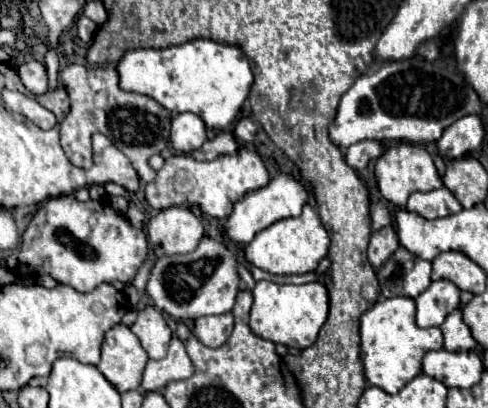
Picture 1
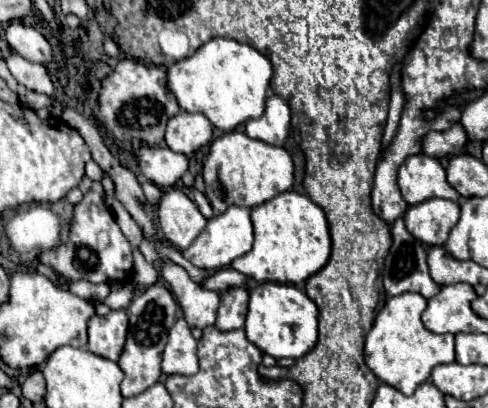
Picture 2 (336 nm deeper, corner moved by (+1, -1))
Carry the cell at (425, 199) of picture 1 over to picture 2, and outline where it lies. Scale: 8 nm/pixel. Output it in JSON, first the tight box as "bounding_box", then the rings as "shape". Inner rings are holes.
{"bounding_box":[404,198,460,246],"shape":[[[430,198],[422,204],[410,206],[404,214],[408,232],[430,246],[440,246],[448,240],[450,230],[460,218],[460,206],[452,200]]]}

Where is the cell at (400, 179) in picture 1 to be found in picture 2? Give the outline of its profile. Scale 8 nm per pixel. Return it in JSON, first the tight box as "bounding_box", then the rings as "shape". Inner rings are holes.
{"bounding_box":[398,154,460,206],"shape":[[[428,154],[408,156],[398,170],[398,186],[402,198],[414,206],[430,198],[444,198],[444,200],[460,200],[460,194],[448,184],[446,170],[440,162]]]}

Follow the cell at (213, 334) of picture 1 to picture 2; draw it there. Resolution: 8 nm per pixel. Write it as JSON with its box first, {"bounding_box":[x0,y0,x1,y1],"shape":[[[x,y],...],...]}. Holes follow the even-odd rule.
{"bounding_box":[216,288,248,332],"shape":[[[228,288],[220,292],[220,310],[216,318],[216,328],[222,332],[244,328],[244,318],[248,312],[248,290]]]}

